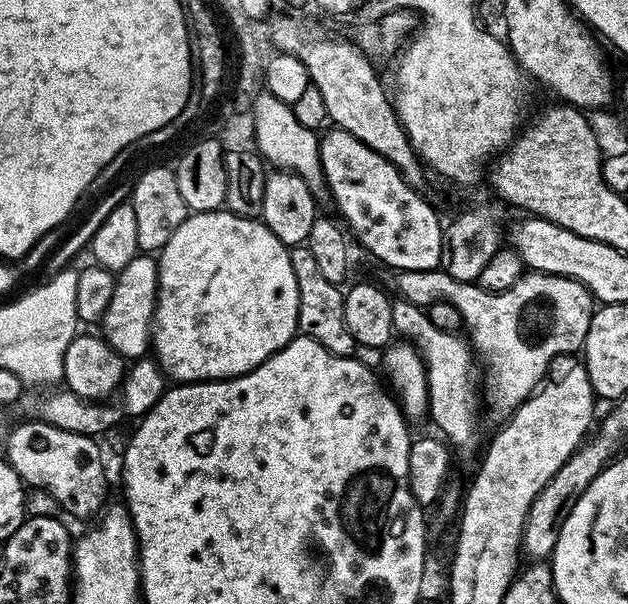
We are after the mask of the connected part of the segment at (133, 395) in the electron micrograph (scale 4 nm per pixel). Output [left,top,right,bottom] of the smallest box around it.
[17,358,169,436]

